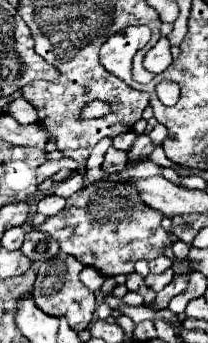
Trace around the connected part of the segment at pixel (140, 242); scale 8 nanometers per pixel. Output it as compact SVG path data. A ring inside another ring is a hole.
M100 181L86 189L80 189L72 197L66 199L66 207L58 213L48 217L38 229L46 231L52 239L60 241L64 253L70 253L84 265L94 265L102 275L128 275L134 271L134 263L138 259L156 259L162 255L164 247L172 247L172 239L162 229L162 213L154 209L146 209L140 201L136 189L126 183L110 183ZM94 199L110 199L110 209L106 213L92 213Z

